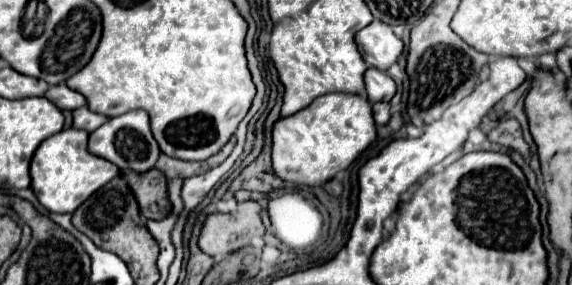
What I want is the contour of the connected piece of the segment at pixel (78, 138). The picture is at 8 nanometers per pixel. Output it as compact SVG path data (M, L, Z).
M62 129L60 133L42 141L30 163L30 189L40 205L54 213L74 213L96 189L118 175L118 167L108 159L96 157L88 151L88 133L80 129Z

